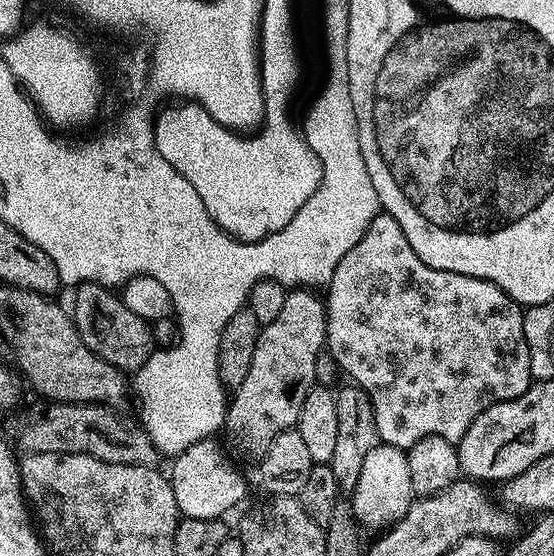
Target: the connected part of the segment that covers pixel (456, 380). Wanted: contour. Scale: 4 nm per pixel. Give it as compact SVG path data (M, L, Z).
M387 212L378 213L371 227L367 227L363 239L359 239L359 243L355 243L355 247L351 247L351 251L347 251L343 259L339 259L335 267L335 275L329 280L327 292L329 292L329 297L327 296L325 301L327 353L333 356L334 363L349 376L346 378L352 384L360 385L361 390L371 399L378 438L384 444L394 445L399 451L409 450L412 445L419 443L419 439L427 435L439 435L454 443L461 441L467 427L475 423L475 419L483 410L495 403L503 403L523 395L523 391L527 391L535 380L531 371L531 355L527 347L527 339L523 335L525 315L522 306L512 301L495 283L471 275L459 275L455 271L427 267L427 263L423 263L423 259L419 259L419 255L411 251L411 243L407 243L407 235L403 235L399 223L395 223L395 219L391 219L391 215Z

